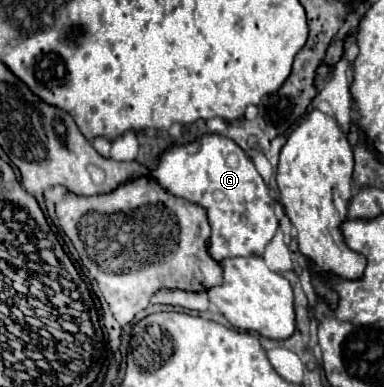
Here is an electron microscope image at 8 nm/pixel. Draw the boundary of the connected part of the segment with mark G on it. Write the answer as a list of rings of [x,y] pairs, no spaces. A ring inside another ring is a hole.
[[[204,134],[188,144],[172,144],[158,156],[158,166],[150,170],[150,176],[168,192],[208,210],[212,226],[208,252],[214,260],[252,254],[260,256],[278,230],[274,200],[268,194],[268,186],[246,152],[226,136]]]

